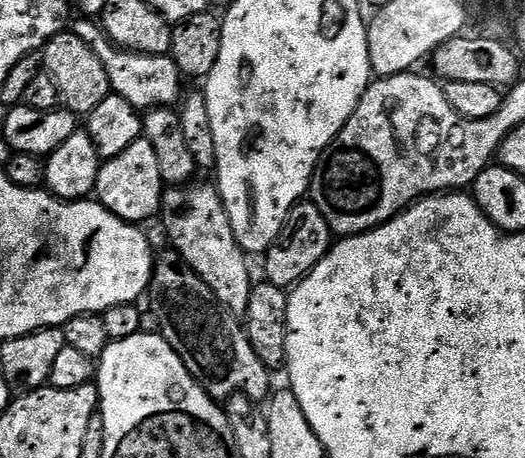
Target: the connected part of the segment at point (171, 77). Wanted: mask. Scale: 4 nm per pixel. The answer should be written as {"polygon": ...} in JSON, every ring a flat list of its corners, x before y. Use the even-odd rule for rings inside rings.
{"polygon":[[82,20,86,21,73,22,72,32,84,39,84,43,88,43,88,47,92,47,92,51,100,58,100,63,104,63,104,71,108,71,113,96,128,99,128,103,132,103,132,107,139,111,174,107,179,104,184,93,184,78,170,56,149,57,146,53,120,51,118,46,106,38,106,32,97,20]]}

